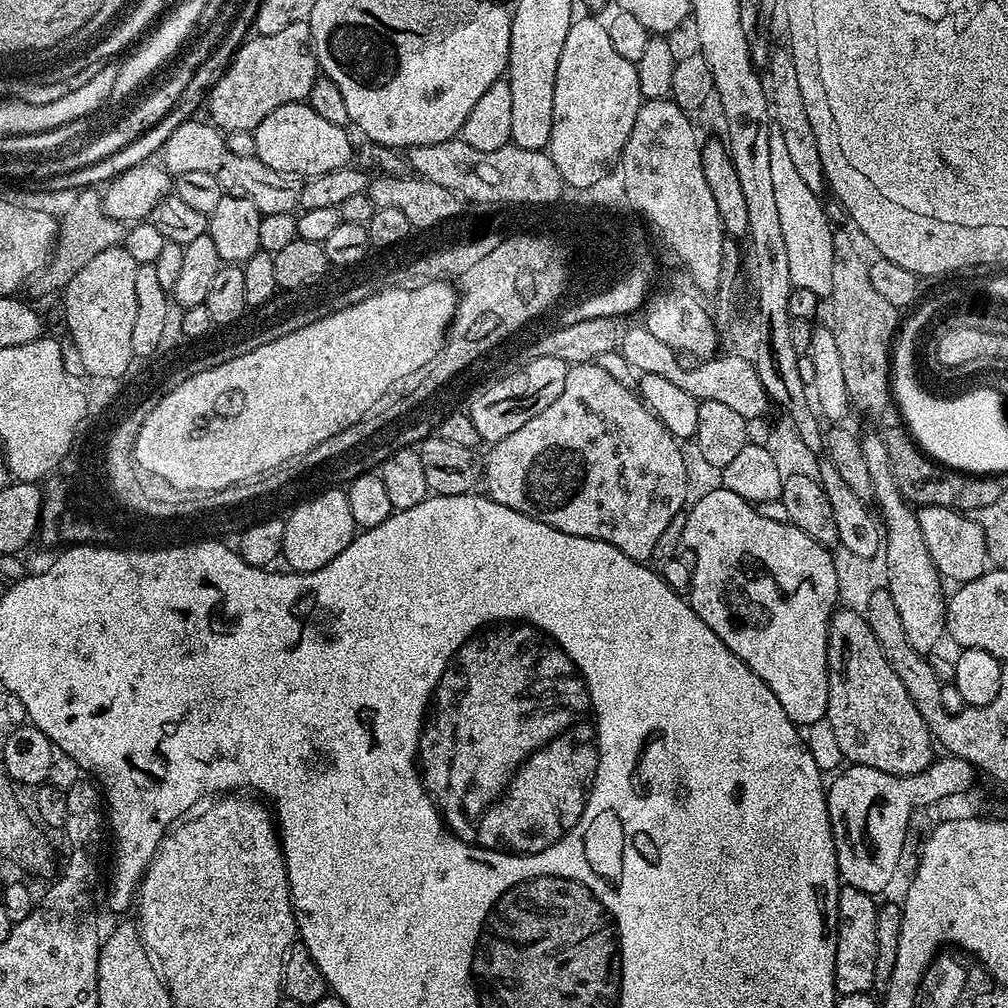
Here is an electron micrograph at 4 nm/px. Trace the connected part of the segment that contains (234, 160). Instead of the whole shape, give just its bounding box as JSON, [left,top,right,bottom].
[158,118,300,216]

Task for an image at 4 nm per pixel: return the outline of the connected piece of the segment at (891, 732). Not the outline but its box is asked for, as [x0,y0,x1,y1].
[826,608,934,776]

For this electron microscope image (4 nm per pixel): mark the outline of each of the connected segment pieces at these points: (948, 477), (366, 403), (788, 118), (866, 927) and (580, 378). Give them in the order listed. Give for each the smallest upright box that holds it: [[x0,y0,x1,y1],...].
[[883,427,1006,514],[137,280,457,488],[766,47,826,193],[834,884,878,996],[482,362,689,562]]

